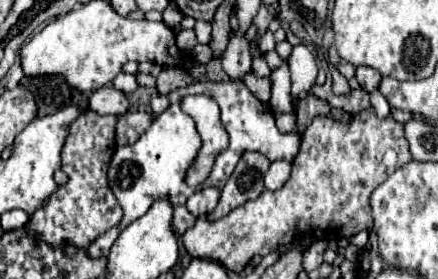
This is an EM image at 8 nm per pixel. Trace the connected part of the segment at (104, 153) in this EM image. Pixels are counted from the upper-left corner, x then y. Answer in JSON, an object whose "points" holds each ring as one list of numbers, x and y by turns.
{"points":[[85,110,69,130,65,146,61,150,61,170,69,176,67,184,59,186,49,200,31,214,27,222,29,234,59,246,61,242,71,242,79,248,87,248,97,236,107,228,121,222,121,206,107,184,107,164,115,152,115,126,119,116,101,116,93,110]]}

